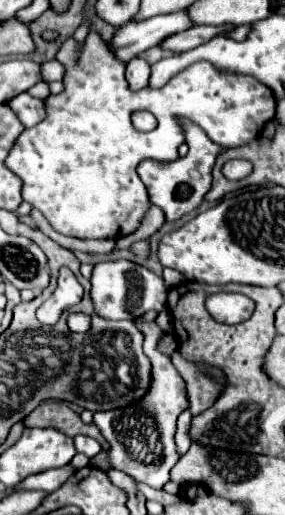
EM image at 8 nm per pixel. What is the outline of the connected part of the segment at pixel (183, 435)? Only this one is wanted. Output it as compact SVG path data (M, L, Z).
M184 411L180 417L178 417L178 431L176 431L176 443L180 445L180 453L188 451L188 445L192 443L192 437L190 437L190 421L192 421L192 415L190 411Z

